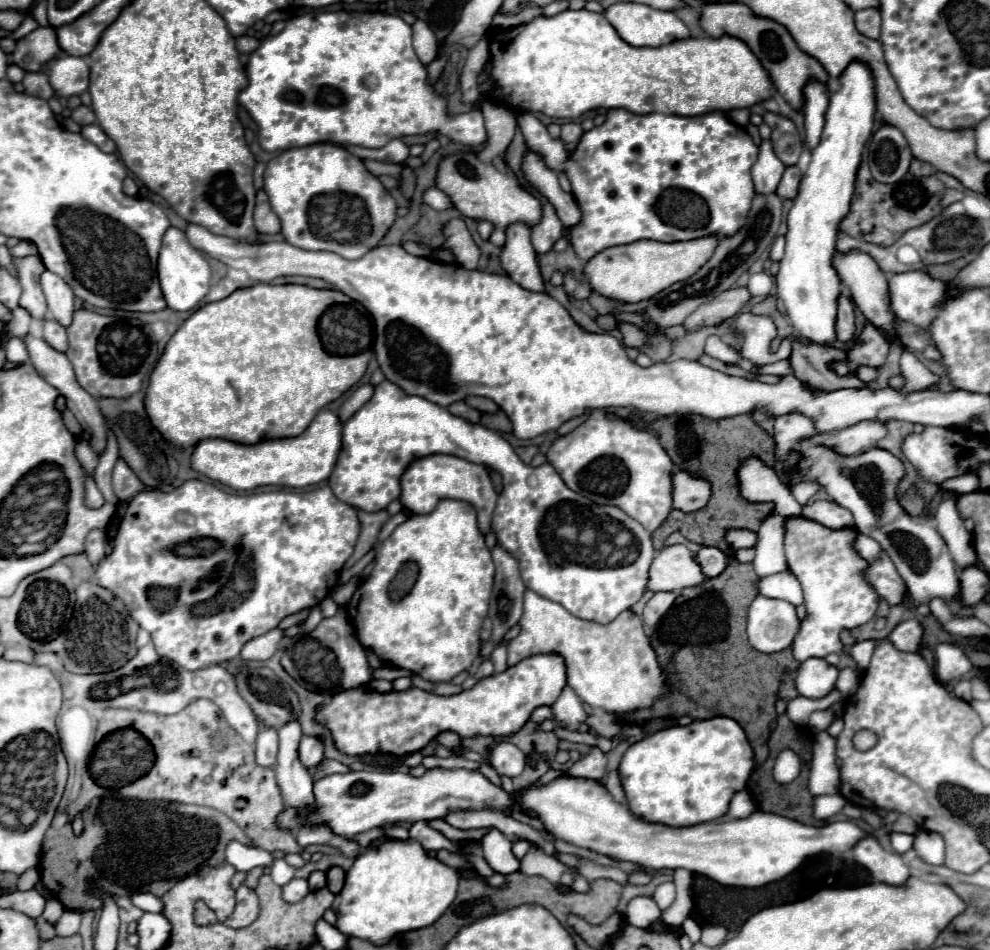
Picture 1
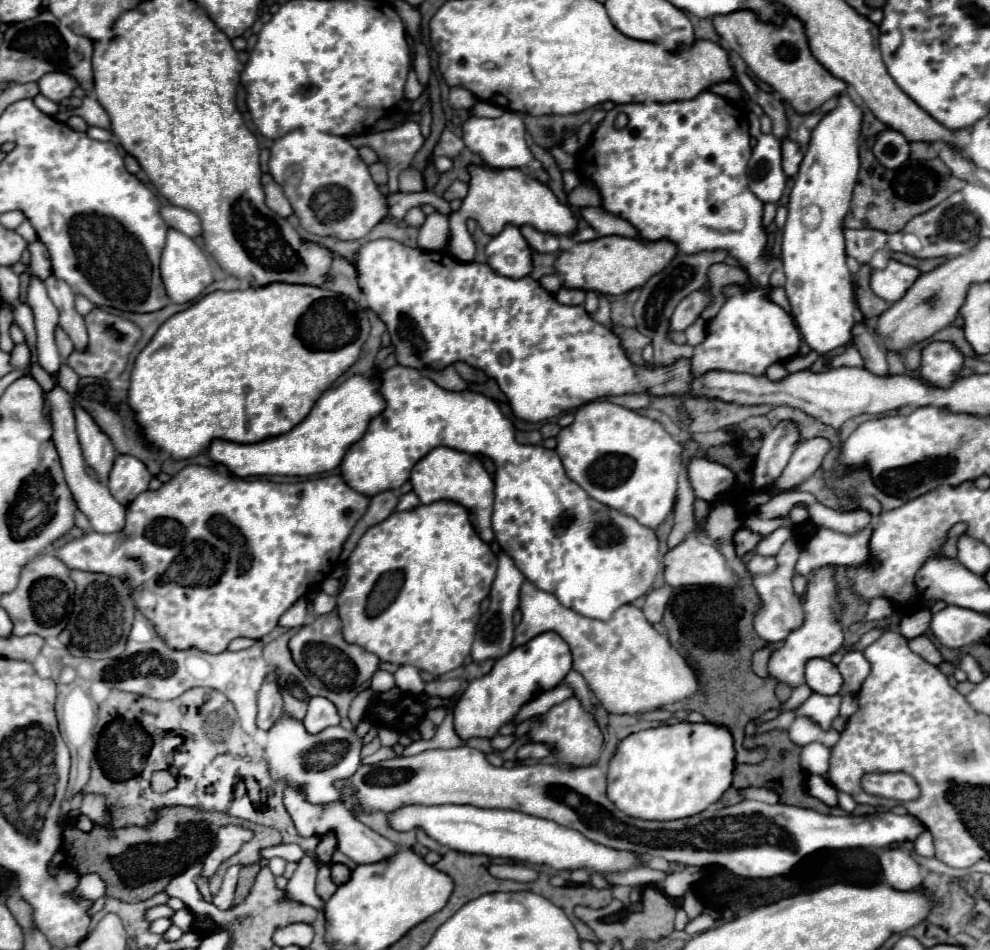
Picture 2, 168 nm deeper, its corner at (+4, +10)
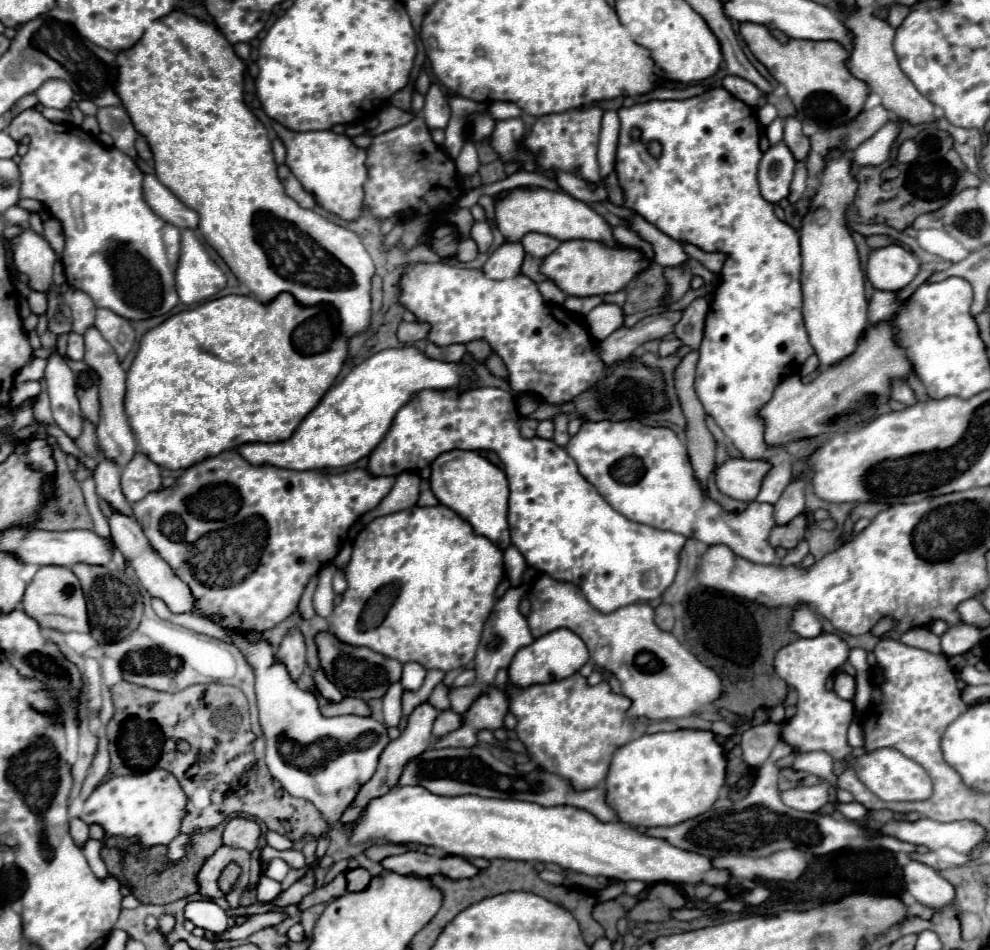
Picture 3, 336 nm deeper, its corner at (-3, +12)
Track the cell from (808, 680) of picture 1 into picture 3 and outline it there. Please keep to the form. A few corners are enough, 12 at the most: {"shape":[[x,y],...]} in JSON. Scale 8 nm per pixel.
{"shape":[[836,672],[834,692],[844,700],[856,694],[856,680]]}

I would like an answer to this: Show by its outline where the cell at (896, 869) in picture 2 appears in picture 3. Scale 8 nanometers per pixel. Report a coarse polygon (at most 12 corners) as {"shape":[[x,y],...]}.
{"shape":[[922,862],[904,866],[908,892],[926,908],[954,904],[954,886]]}

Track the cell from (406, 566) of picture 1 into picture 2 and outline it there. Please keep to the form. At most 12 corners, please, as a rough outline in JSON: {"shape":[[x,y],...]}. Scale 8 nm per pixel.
{"shape":[[465,506],[393,512],[345,566],[347,642],[467,660],[497,556]]}

